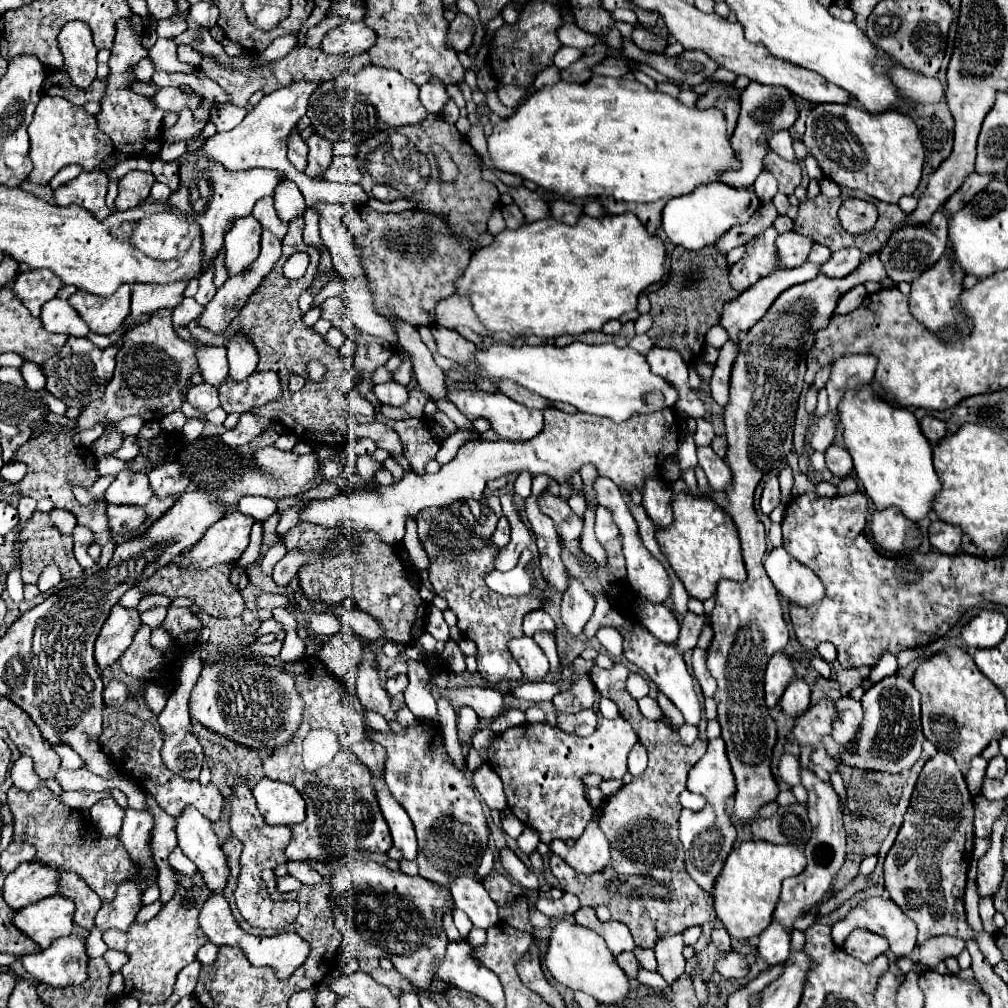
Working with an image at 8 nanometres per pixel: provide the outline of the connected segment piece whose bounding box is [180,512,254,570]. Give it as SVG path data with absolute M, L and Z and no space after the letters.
M232 512L222 520L214 522L190 550L180 554L180 564L204 570L216 564L234 566L250 542L250 528L254 524L252 516L242 512Z

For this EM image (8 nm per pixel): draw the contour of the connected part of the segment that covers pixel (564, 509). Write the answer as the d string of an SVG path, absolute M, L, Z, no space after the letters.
M546 490L538 496L538 504L540 504L540 510L546 512L546 516L550 516L552 520L566 520L572 512L570 506L566 504L566 500L562 500L558 496L552 496Z

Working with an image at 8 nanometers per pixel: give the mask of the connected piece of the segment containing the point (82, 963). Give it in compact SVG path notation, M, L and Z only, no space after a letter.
M74 934L64 936L56 944L24 956L22 964L38 982L54 988L78 986L88 978L86 942Z

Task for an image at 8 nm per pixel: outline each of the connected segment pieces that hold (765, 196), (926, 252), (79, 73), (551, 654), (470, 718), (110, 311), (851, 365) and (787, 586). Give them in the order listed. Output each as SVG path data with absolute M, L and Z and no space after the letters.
M760 172L760 176L756 178L754 182L754 188L756 188L756 194L762 202L768 202L774 198L774 194L778 192L778 184L776 184L776 178L772 176L772 172Z
M938 210L932 216L932 222L928 226L908 226L902 228L898 232L894 232L890 236L890 240L886 242L886 246L880 250L880 260L886 268L886 274L890 280L898 282L912 282L914 278L918 278L924 270L928 270L932 264L938 262L938 258L944 254L946 250L946 240L948 240L948 216Z
M68 22L58 34L60 52L64 56L64 70L78 88L88 88L96 80L96 54L90 28L84 22Z
M538 632L534 638L532 638L542 650L544 650L544 654L548 656L548 660L550 660L550 674L554 674L556 670L558 670L558 666L560 666L560 660L558 660L558 654L556 654L556 636L554 634L548 634L548 632Z
M466 706L461 709L457 724L458 739L461 745L464 745L467 739L475 733L479 718L472 708Z
M122 284L118 292L108 298L78 290L68 298L68 302L92 332L112 334L120 330L120 326L130 314L130 294L132 294L130 284Z
M856 354L856 356L842 356L832 364L832 374L826 382L828 402L832 412L838 412L838 404L842 394L858 384L870 384L874 378L876 358L872 354Z
M774 548L764 560L764 568L776 590L788 600L808 606L824 598L824 586L818 576L810 568L792 560L784 548Z

